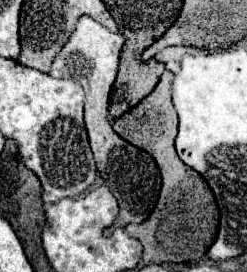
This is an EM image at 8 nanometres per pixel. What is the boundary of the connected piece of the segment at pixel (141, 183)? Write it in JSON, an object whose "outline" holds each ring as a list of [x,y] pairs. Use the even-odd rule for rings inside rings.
{"outline":[[[81,16],[75,32],[55,56],[51,66],[53,78],[69,78],[83,86],[85,90],[85,126],[89,134],[89,144],[97,160],[97,170],[113,196],[119,202],[119,216],[115,226],[125,228],[131,222],[143,222],[155,208],[158,192],[161,189],[161,177],[155,160],[141,148],[135,148],[123,140],[107,120],[107,106],[119,67],[119,52],[124,45],[124,38],[117,32],[109,32],[105,26],[95,22],[91,16]]]}

